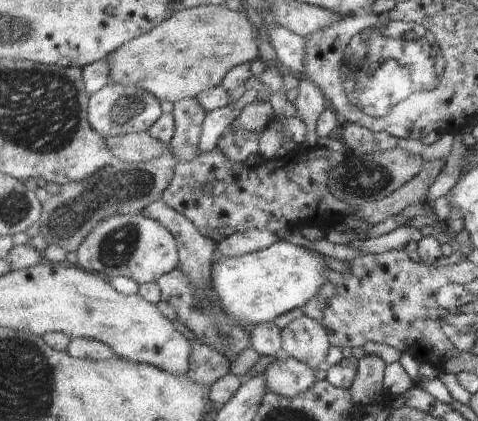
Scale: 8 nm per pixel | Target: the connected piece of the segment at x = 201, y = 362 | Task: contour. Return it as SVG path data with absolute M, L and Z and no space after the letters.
M193 338L191 341L194 347L188 371L189 379L209 389L217 381L230 375L232 361L225 354L221 354L207 344L197 343Z

